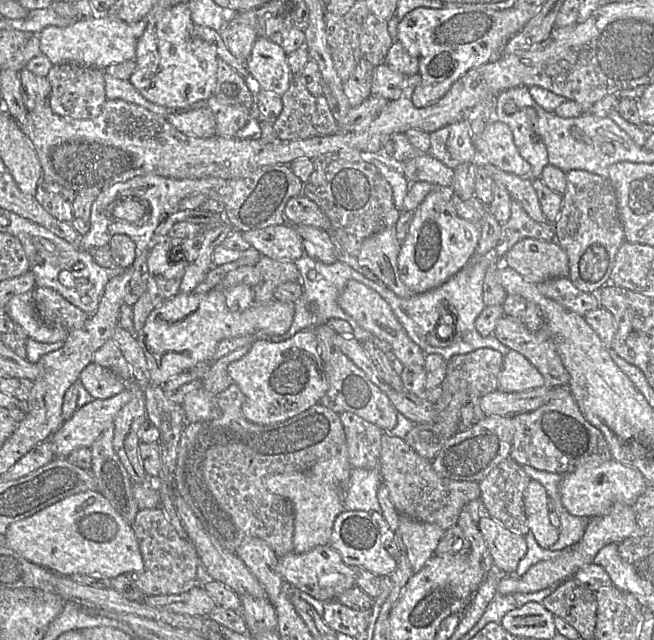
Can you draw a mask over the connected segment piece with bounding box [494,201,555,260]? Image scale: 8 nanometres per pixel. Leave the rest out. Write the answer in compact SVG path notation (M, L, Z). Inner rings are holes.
M512 201L511 215L501 226L501 233L494 248L495 255L502 260L518 241L526 238L553 241L555 240L553 225L536 222L517 201Z

